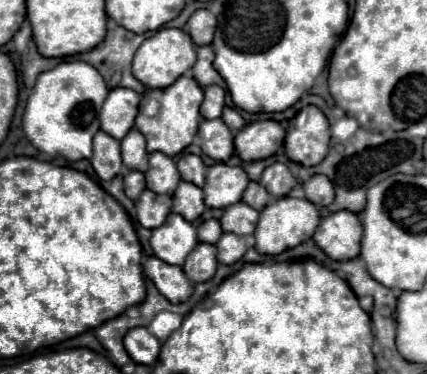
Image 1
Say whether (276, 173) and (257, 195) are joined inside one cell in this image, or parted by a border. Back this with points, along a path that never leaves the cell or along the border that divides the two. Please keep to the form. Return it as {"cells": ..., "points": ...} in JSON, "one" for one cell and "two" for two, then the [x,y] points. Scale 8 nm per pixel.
{"cells":"two","points":[[260,182],[266,188],[266,191],[268,191],[268,193],[271,196],[273,196],[274,199]]}

